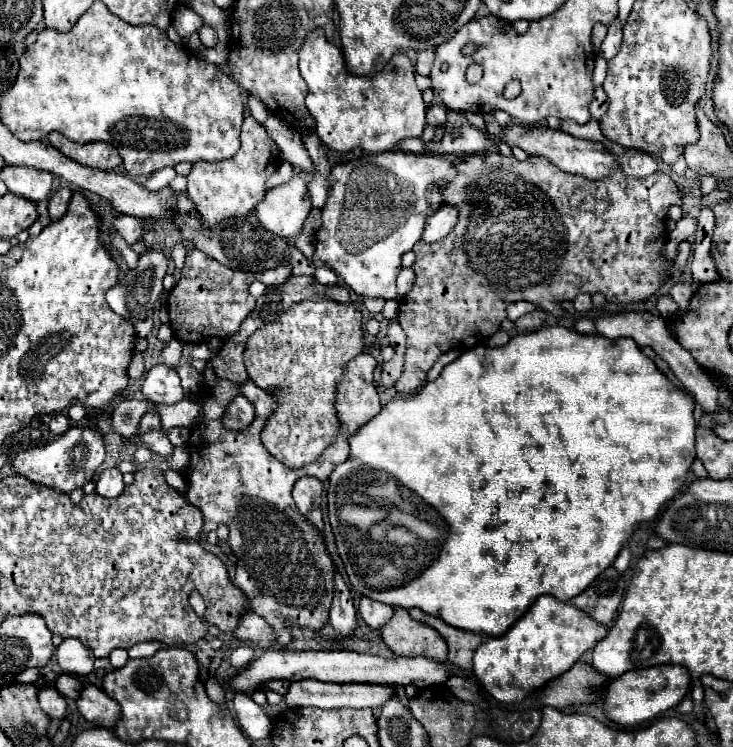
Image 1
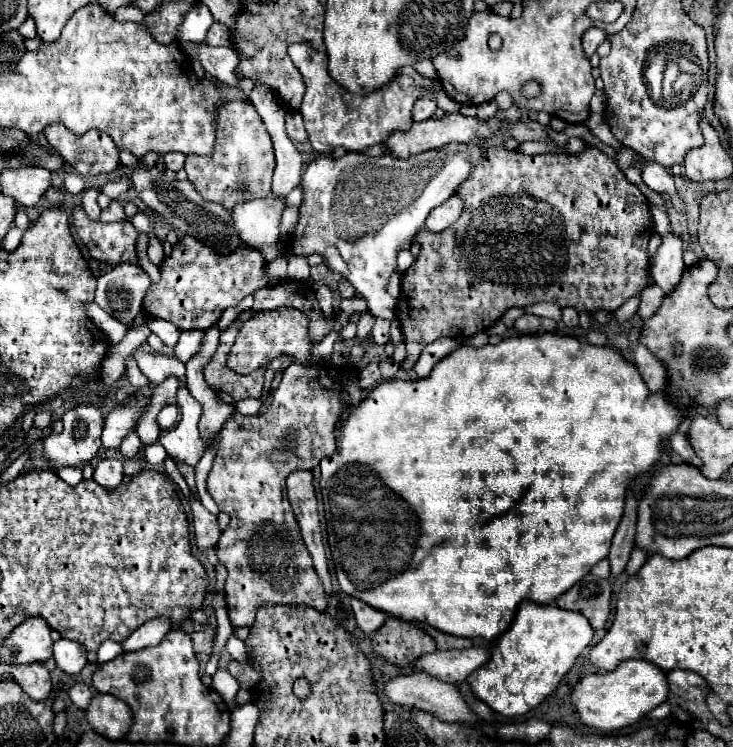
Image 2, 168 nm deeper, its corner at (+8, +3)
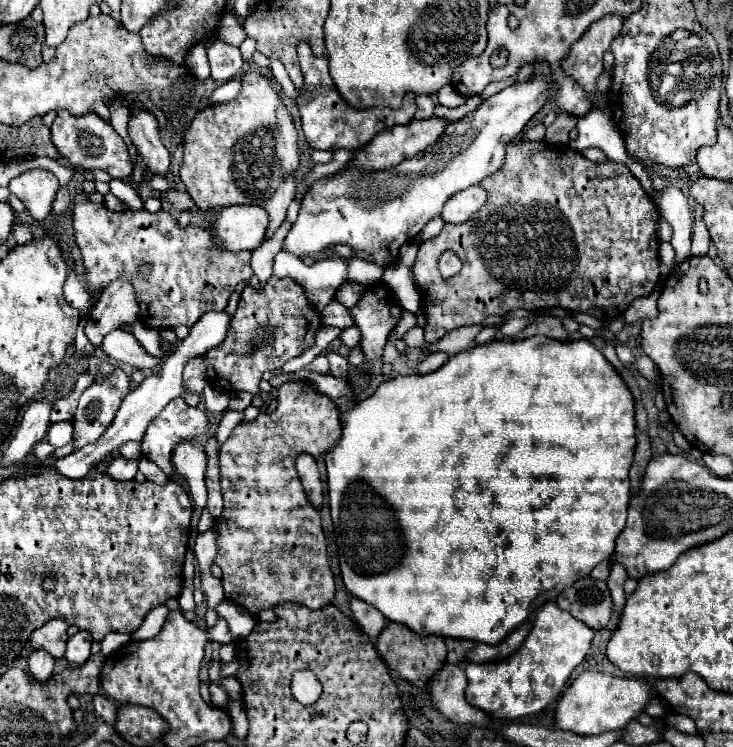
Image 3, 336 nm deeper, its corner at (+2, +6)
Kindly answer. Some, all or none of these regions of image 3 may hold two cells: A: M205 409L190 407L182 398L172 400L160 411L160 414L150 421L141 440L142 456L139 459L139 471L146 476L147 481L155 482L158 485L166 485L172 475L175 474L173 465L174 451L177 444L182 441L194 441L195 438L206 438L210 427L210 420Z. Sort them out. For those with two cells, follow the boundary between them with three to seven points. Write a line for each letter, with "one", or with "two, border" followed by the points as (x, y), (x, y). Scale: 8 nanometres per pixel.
A: two, border (142, 455), (151, 459), (171, 478)

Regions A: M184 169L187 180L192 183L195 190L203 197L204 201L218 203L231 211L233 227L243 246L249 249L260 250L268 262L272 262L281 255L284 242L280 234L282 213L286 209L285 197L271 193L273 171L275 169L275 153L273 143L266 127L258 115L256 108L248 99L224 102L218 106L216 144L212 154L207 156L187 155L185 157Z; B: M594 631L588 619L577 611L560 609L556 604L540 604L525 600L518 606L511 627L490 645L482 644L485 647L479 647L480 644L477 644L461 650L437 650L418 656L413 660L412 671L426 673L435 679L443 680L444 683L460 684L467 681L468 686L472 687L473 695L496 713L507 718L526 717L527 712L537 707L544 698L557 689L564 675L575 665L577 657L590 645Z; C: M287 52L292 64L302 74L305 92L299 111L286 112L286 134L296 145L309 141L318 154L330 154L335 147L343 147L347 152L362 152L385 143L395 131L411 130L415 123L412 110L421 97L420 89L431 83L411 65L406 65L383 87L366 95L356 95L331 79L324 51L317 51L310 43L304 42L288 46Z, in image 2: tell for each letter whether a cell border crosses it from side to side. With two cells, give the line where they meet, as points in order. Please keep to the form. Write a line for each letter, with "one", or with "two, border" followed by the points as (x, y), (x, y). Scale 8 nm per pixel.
A: two, border (270, 193), (262, 197), (243, 200), (232, 211)
B: two, border (488, 645), (488, 659), (478, 666), (466, 680)
C: two, border (299, 111), (304, 126), (309, 140)

